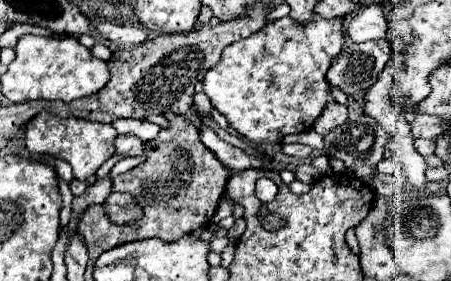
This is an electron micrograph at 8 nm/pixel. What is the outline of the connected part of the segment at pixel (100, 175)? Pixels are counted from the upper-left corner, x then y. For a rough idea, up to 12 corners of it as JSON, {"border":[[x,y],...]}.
{"border":[[115,154],[96,172],[96,181],[103,179],[114,165],[126,156]]}

